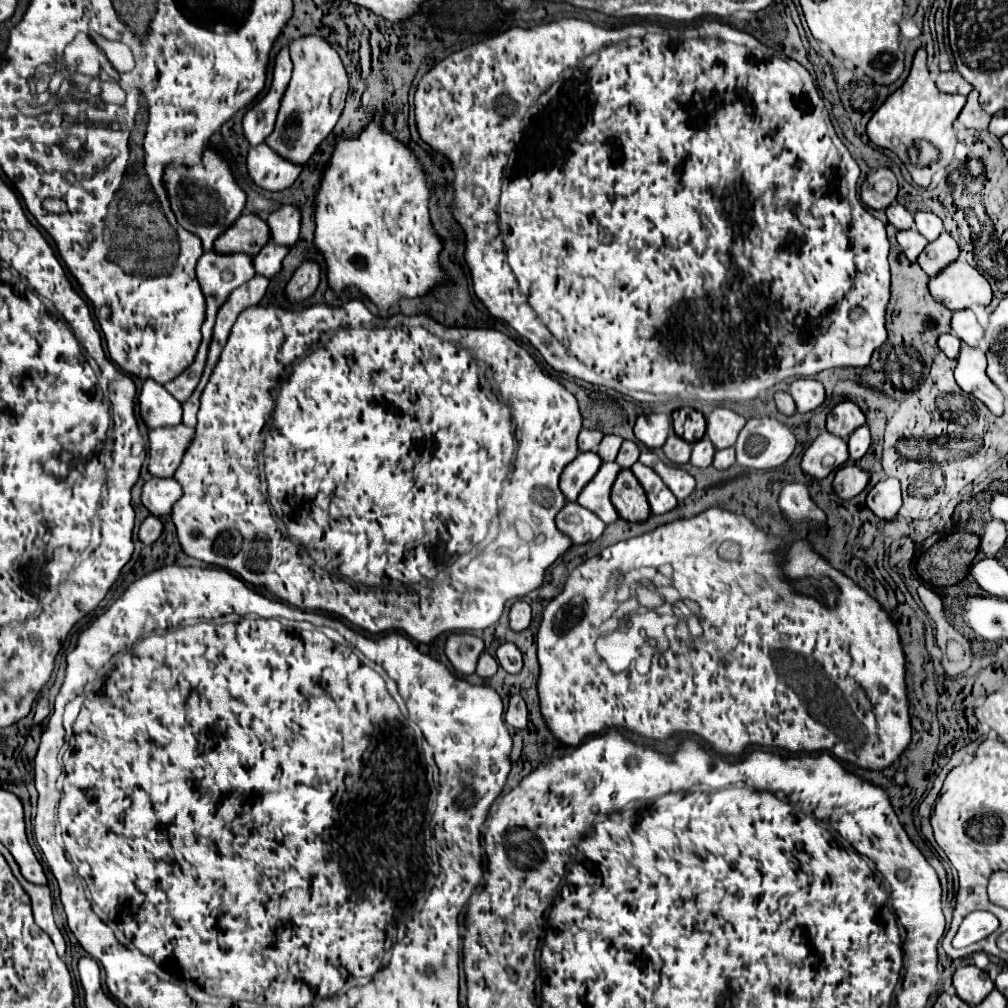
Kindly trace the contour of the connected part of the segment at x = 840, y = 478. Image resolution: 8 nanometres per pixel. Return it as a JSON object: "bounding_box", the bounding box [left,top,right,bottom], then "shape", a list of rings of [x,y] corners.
{"bounding_box":[832,464,870,500],"shape":[[[848,464],[848,466],[842,466],[836,472],[832,488],[840,498],[850,500],[850,498],[854,498],[856,494],[860,494],[866,488],[868,480],[870,480],[870,474],[866,470],[858,468],[856,464]]]}

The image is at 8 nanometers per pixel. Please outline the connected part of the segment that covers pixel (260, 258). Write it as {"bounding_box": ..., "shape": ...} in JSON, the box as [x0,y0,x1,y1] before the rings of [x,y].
{"bounding_box":[252,242,288,278],"shape":[[[268,242],[262,248],[262,252],[258,256],[254,256],[254,260],[252,260],[256,274],[260,274],[264,278],[272,278],[280,270],[282,260],[284,260],[286,254],[288,254],[286,246],[278,246],[274,242]]]}

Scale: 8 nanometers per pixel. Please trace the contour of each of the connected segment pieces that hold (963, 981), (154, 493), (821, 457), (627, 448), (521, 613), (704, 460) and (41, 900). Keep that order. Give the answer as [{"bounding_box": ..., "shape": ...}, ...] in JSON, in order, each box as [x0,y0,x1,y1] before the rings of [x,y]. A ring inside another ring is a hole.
[{"bounding_box":[954,966,994,1006],"shape":[[[962,966],[954,972],[954,988],[968,1006],[974,1006],[994,990],[994,982],[984,970],[976,966]]]},{"bounding_box":[142,478,182,516],"shape":[[[150,478],[142,488],[142,504],[156,516],[170,514],[180,496],[182,486],[174,478]]]},{"bounding_box":[802,432,848,480],"shape":[[[822,432],[804,452],[802,456],[802,470],[808,476],[818,480],[826,478],[832,470],[840,468],[848,460],[848,446],[842,438],[832,436],[830,432]]]},{"bounding_box":[616,440,640,468],"shape":[[[624,440],[622,446],[620,446],[620,452],[616,456],[616,462],[620,464],[620,468],[630,468],[638,460],[638,456],[640,456],[638,446],[630,440]]]},{"bounding_box":[508,600,530,632],"shape":[[[516,600],[508,612],[508,620],[510,620],[510,628],[520,632],[526,630],[530,624],[530,604],[526,600]]]},{"bounding_box":[690,436,714,468],"shape":[[[704,436],[702,440],[694,442],[694,448],[692,448],[692,458],[690,458],[690,464],[692,466],[698,466],[698,468],[708,468],[712,464],[712,458],[714,458],[714,444],[710,444],[710,440]]]},{"bounding_box":[20,880,64,958],"shape":[[[20,880],[22,888],[28,892],[30,900],[32,900],[32,912],[34,912],[34,920],[36,924],[52,938],[56,950],[58,950],[58,956],[62,958],[64,956],[64,938],[62,938],[62,932],[58,930],[58,926],[54,924],[54,918],[52,918],[52,896],[50,896],[50,888],[48,886],[36,886],[36,884],[30,884],[26,880]]]}]

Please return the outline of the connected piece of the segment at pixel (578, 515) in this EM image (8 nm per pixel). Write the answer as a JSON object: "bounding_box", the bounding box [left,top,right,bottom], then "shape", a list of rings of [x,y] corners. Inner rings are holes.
{"bounding_box":[556,502,604,544],"shape":[[[566,502],[556,516],[556,526],[574,544],[586,544],[596,540],[604,532],[604,522],[590,510],[582,508],[578,502]]]}

